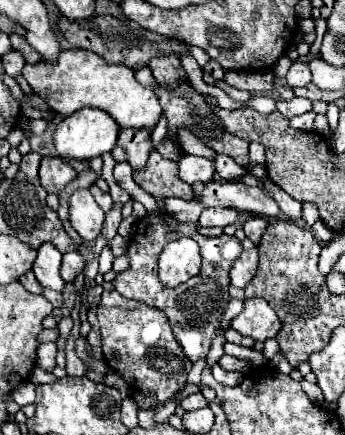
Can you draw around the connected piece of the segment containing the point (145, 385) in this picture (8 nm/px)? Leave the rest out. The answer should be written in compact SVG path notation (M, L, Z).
M116 290L102 292L98 322L106 364L120 372L124 380L134 384L142 394L156 392L158 404L164 404L186 386L186 376L192 368L192 362L184 356L182 346L176 342L168 318L162 310L128 300Z

